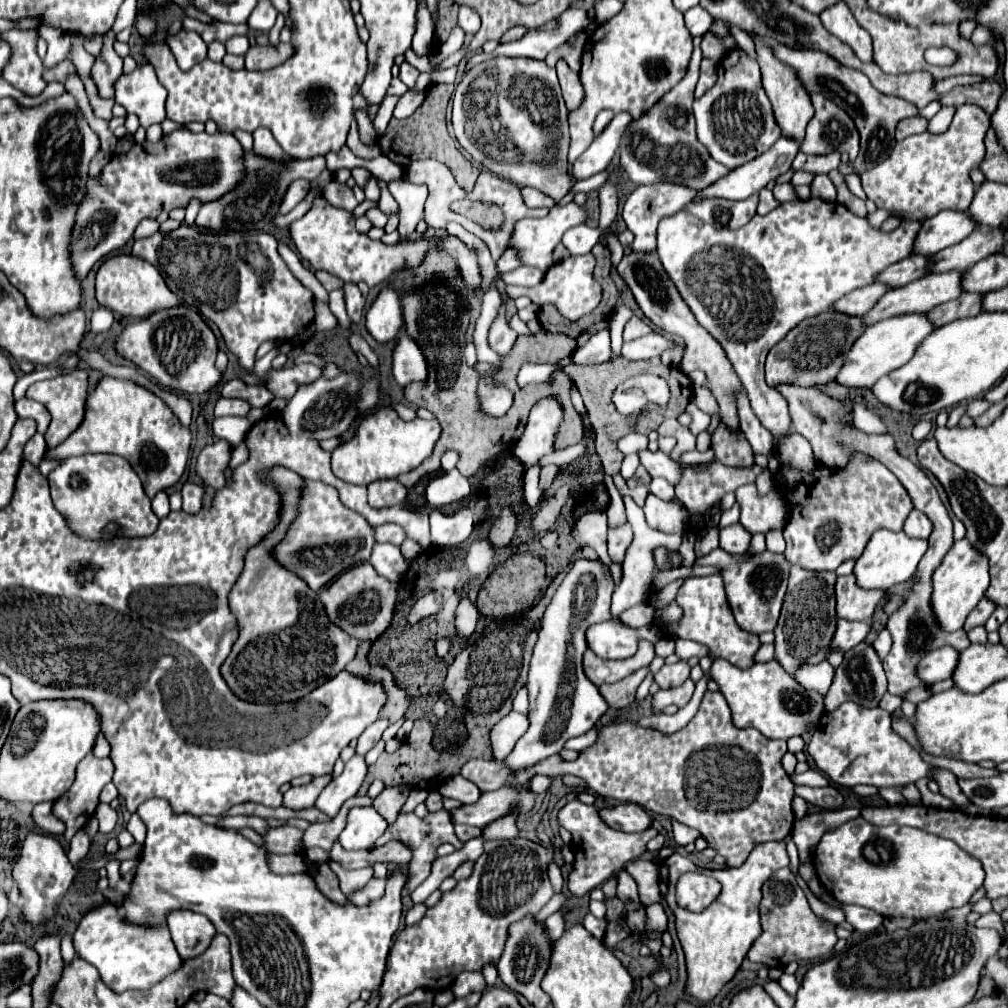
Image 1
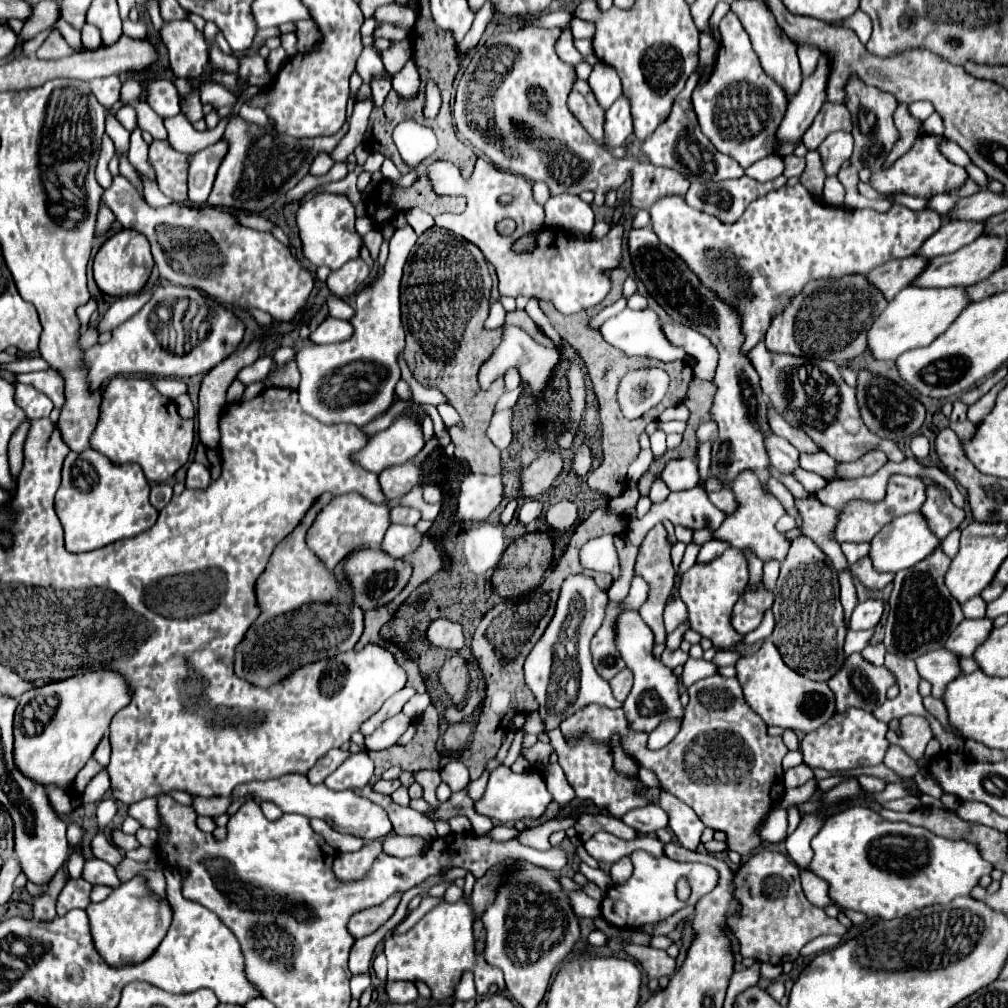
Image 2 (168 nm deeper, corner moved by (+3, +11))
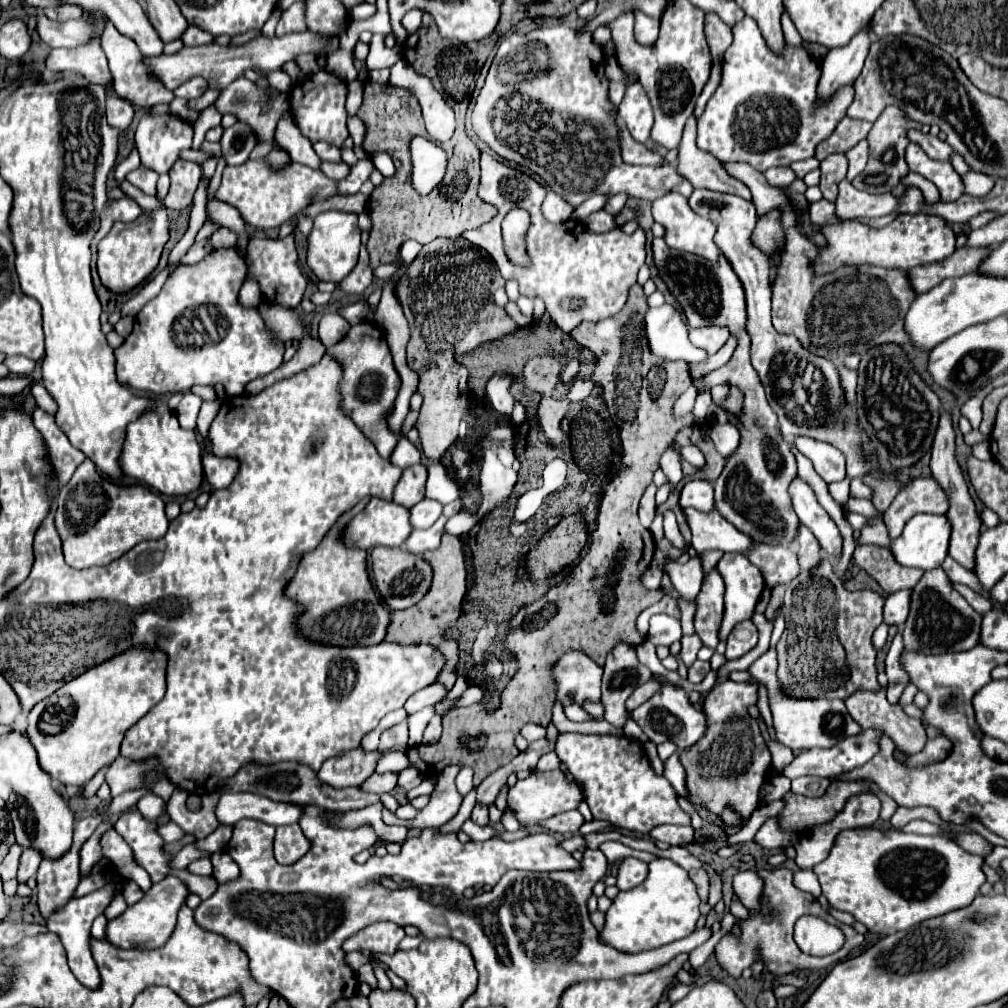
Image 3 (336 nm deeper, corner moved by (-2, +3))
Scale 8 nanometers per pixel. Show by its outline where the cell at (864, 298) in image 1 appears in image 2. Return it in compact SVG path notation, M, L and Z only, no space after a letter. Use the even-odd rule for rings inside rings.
M910 256L910 258L886 262L884 266L878 266L872 272L868 272L866 278L868 284L880 290L886 300L892 300L904 286L912 282L912 278L916 278L916 274L920 274L924 266L926 266L924 258Z

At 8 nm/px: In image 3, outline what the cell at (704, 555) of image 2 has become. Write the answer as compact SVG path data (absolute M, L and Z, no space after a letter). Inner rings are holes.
M717 570L705 576L701 592L697 596L697 614L695 614L695 630L705 646L717 648L719 644L719 626L723 620L723 592L725 586Z

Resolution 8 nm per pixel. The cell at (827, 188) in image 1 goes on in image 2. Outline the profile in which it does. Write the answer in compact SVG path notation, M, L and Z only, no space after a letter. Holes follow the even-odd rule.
M838 131L818 146L818 154L822 158L822 166L826 176L836 176L842 162L848 160L854 150L854 139L851 133Z

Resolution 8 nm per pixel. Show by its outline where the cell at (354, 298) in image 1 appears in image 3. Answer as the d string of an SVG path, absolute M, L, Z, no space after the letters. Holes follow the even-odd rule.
M363 244L357 266L351 270L351 274L339 286L347 294L363 294L365 288L371 284L371 280L373 280L373 270L369 266L369 252L367 252L367 248Z

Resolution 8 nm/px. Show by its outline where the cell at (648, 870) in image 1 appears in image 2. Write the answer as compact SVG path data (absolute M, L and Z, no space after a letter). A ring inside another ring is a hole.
M634 850L630 858L634 864L634 874L622 886L610 886L606 892L606 898L602 900L604 920L618 928L640 928L644 924L660 922L684 906L694 906L702 896L712 892L712 888L718 882L718 870L708 864L676 862L676 860L670 860L668 856L654 858L644 850ZM680 878L686 878L692 888L692 894L686 902L680 902L676 898L676 882Z

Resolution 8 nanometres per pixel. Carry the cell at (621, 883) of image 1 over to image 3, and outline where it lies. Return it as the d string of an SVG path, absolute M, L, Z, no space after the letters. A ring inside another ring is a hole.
M625 858L619 866L617 874L617 886L619 890L631 890L637 884L641 884L647 878L647 864L637 858Z

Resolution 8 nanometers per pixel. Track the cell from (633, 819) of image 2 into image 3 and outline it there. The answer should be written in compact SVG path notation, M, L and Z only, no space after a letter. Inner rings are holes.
M657 826L651 830L653 840L663 840L671 846L687 846L693 844L695 832L691 826Z

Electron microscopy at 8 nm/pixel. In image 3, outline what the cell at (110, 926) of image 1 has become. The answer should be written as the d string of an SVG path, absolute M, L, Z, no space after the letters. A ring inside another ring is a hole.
M177 876L165 878L163 882L159 882L159 886L151 886L151 890L145 892L145 896L137 904L129 906L119 918L107 924L107 940L117 948L143 948L143 950L149 948L151 950L151 948L163 946L173 934L177 912L185 904L189 894L191 894L189 888Z

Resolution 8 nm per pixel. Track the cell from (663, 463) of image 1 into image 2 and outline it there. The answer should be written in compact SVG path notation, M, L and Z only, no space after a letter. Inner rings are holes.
M678 458L678 460L668 460L660 478L668 484L670 490L688 490L696 486L700 476L696 464L690 458Z

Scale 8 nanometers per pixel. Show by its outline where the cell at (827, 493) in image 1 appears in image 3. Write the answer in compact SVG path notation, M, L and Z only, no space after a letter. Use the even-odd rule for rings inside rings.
M915 478L909 490L901 490L889 510L885 512L885 526L889 538L897 538L909 518L919 512L945 514L949 510L947 492L933 478Z

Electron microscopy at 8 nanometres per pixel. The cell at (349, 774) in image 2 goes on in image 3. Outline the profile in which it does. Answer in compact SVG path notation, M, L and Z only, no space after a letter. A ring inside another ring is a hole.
M385 772L385 774L373 774L373 778L369 778L369 782L365 782L365 788L367 792L375 792L375 794L383 794L383 792L391 792L393 788L397 786L397 774L395 772Z

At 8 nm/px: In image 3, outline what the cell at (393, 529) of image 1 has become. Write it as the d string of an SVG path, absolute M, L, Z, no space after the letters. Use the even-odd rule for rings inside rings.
M425 498L411 508L411 522L415 528L429 528L441 516L441 512L443 512L443 504L439 504L437 500Z

